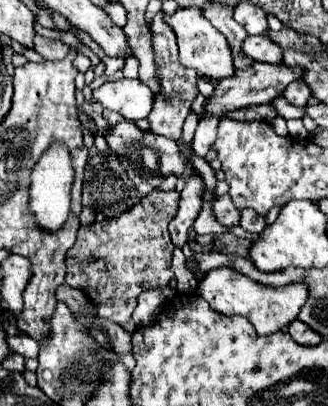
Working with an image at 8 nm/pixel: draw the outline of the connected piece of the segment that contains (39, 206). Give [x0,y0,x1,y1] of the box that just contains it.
[30,143,74,231]

